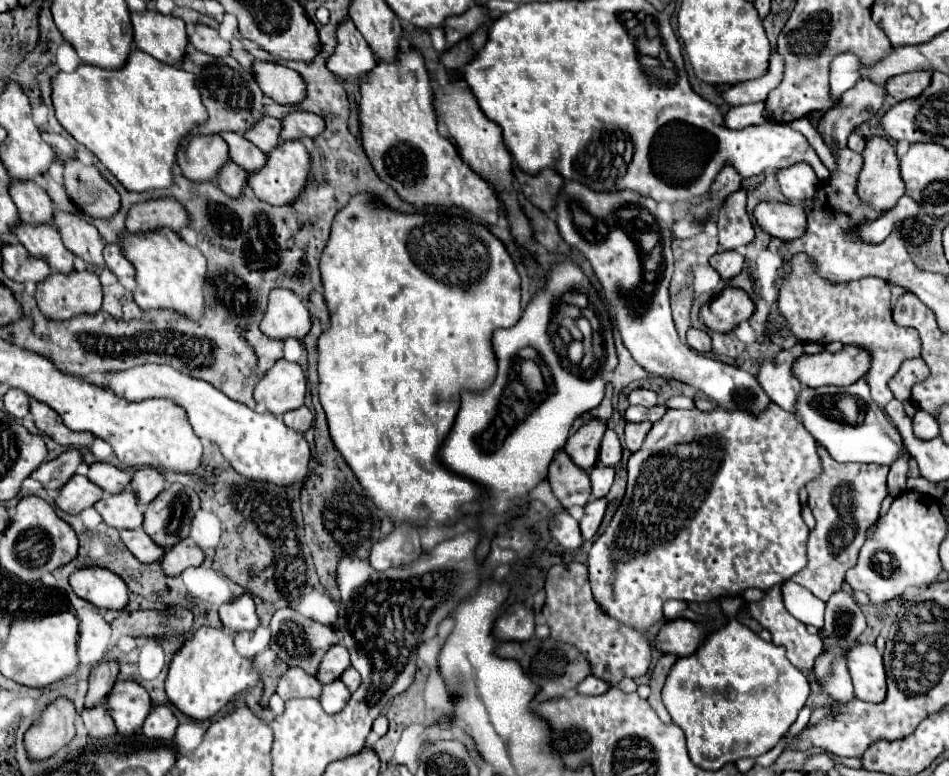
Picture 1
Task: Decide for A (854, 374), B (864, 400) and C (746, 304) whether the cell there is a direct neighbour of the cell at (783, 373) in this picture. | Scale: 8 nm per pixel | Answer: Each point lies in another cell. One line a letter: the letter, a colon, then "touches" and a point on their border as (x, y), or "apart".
A: touches (793, 373)
B: touches (796, 398)
C: apart

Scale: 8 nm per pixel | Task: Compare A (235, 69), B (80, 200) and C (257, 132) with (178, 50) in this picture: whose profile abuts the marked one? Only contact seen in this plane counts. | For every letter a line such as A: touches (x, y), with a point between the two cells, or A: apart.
A: touches (185, 55)
B: apart
C: apart

